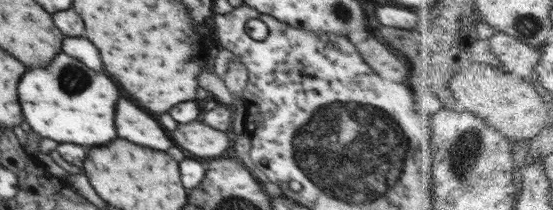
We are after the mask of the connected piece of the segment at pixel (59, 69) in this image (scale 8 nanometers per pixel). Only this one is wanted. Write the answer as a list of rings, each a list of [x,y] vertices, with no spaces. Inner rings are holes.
[[[64,53],[58,55],[50,67],[26,71],[18,83],[18,99],[24,121],[41,137],[88,147],[104,145],[116,139],[114,113],[120,99],[118,85],[106,75],[84,67],[80,61]],[[92,99],[96,99],[96,103],[92,103]]]

